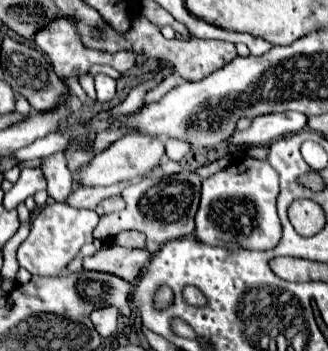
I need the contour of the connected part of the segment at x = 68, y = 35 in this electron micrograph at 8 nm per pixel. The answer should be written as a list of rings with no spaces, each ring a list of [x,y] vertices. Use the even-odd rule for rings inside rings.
[[[59,20],[59,22],[53,22],[49,26],[45,26],[41,32],[35,34],[35,42],[41,46],[43,52],[49,54],[51,58],[51,66],[55,70],[55,74],[59,74],[59,78],[63,82],[67,82],[67,78],[79,78],[83,74],[89,72],[89,68],[93,64],[111,64],[117,72],[125,74],[131,70],[131,66],[135,64],[135,54],[131,52],[115,52],[115,54],[109,54],[109,52],[101,52],[101,50],[89,50],[81,44],[79,36],[75,34],[75,28],[71,26],[71,22],[67,20]]]

